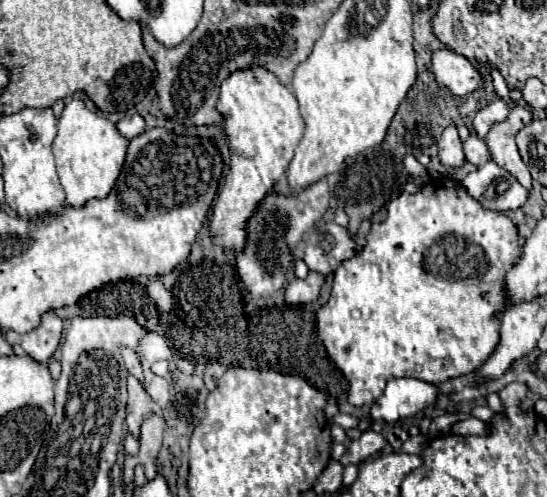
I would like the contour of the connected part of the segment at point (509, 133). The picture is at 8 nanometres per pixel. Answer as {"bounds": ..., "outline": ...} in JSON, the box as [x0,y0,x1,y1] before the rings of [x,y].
{"bounds":[485,105,531,191],"outline":[[[513,105],[507,119],[501,121],[501,123],[495,123],[489,129],[489,133],[485,137],[485,143],[487,143],[489,151],[491,151],[493,161],[499,167],[503,167],[505,171],[509,171],[513,177],[517,177],[517,181],[531,191],[531,175],[529,175],[525,163],[521,161],[519,149],[515,145],[515,135],[529,121],[531,121],[531,111],[525,109],[525,107]]]}

